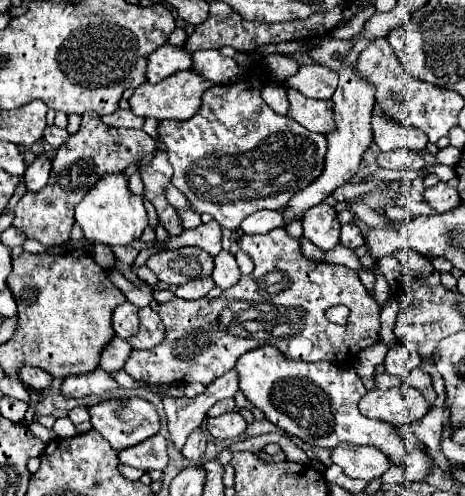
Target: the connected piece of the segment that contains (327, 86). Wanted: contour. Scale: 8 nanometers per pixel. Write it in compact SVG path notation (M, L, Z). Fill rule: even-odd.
M320 63L302 65L298 73L286 81L286 87L294 87L312 99L332 99L337 85L338 73Z

